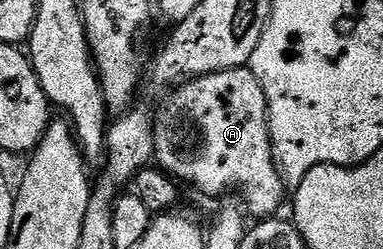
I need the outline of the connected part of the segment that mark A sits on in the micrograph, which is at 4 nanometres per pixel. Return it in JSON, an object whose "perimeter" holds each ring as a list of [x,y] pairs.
{"perimeter":[[[249,67],[229,69],[196,77],[193,81],[177,86],[171,93],[174,94],[163,103],[162,110],[154,113],[154,156],[157,168],[163,169],[179,182],[187,181],[195,185],[200,192],[210,197],[218,197],[229,189],[235,189],[242,196],[241,204],[251,218],[273,218],[282,200],[285,197],[287,200],[288,186],[274,161],[274,146],[270,143],[270,118],[266,116],[266,96],[264,87],[260,87],[260,79],[256,79]]]}

